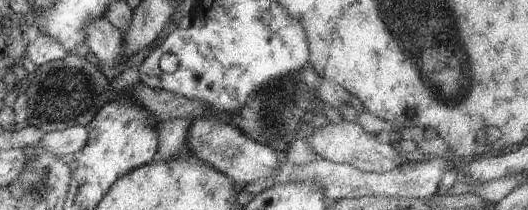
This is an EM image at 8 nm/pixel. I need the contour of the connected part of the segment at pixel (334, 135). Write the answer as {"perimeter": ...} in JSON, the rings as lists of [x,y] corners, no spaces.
{"perimeter":[[[345,119],[340,120],[338,124],[328,123],[326,126],[322,126],[322,130],[318,130],[318,132],[309,130],[304,139],[307,140],[310,148],[316,154],[322,156],[322,159],[328,159],[340,164],[349,164],[354,168],[358,168],[358,170],[362,170],[362,172],[391,171],[392,168],[400,166],[402,162],[407,162],[399,154],[400,149],[398,146],[374,135],[374,133],[366,132],[358,123],[348,122]]]}

